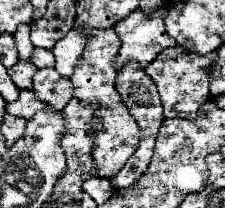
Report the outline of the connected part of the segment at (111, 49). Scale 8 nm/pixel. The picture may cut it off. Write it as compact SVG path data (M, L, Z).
M114 28L100 30L98 34L94 34L94 38L90 38L90 42L86 42L80 62L70 74L70 82L74 86L74 98L80 100L84 106L94 106L94 122L86 126L86 132L94 136L92 158L96 162L98 176L102 178L112 178L124 168L126 160L138 148L138 138L140 138L136 120L130 116L128 108L124 106L120 94L114 88L118 50L120 50L120 38L114 32Z

